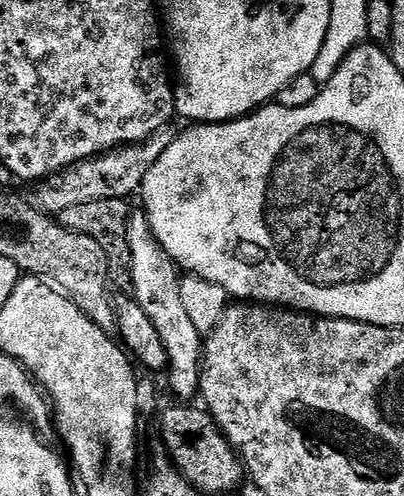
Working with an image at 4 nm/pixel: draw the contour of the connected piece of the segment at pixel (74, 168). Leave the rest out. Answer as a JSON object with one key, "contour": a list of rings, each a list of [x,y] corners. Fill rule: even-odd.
{"contour":[[[177,126],[162,127],[143,143],[136,143],[108,151],[105,155],[97,155],[95,159],[85,159],[83,163],[72,165],[67,171],[59,171],[49,181],[42,181],[32,194],[32,202],[45,215],[61,216],[64,209],[72,209],[72,205],[84,205],[84,201],[104,201],[105,199],[129,200],[130,194],[137,192],[146,180],[146,174],[156,165],[160,153],[172,145],[180,131]]]}

